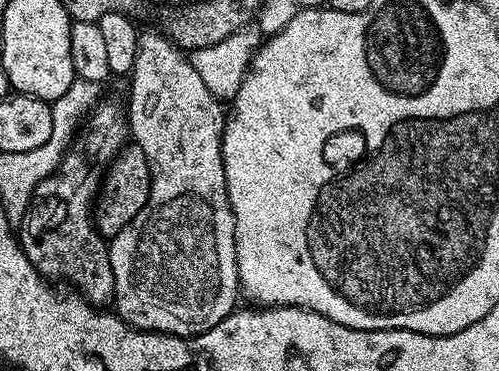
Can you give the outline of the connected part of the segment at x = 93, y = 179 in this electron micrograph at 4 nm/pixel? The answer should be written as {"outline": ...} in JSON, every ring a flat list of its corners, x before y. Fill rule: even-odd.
{"outline":[[105,102,97,103,96,107,84,117,77,133,72,137,72,143,68,145,68,149,64,152,64,157,60,159,60,164,48,177,42,182,38,182,38,186,34,190,34,194,30,198,30,202,26,206,26,214,20,221,18,221,18,239,20,241,20,248,26,254,26,258,34,265,36,271,49,282,57,282,61,280,62,283,68,284,69,289,75,290,79,295,83,296,89,304,97,306,108,306,116,299,116,291,114,290,114,270,110,266,110,254,108,253,109,241,101,236,100,231,96,228,94,219,94,201,100,191,102,183,102,170,107,169,108,165,117,156,123,148,129,143,130,129,128,127,128,114,123,103,120,104,104,104]]}

